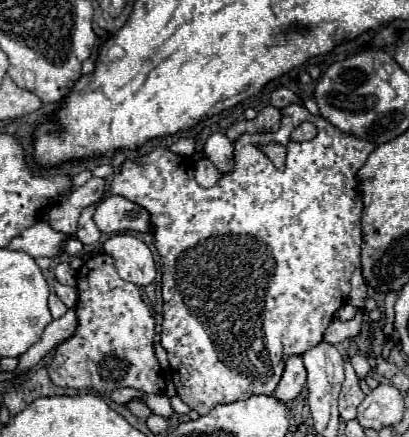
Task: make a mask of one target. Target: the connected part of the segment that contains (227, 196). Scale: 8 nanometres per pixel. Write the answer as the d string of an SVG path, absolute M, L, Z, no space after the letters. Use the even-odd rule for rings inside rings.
M289 104L281 110L281 128L273 134L243 134L235 140L235 168L219 178L219 182L211 188L201 188L195 182L193 176L193 160L173 154L165 148L155 148L151 154L141 156L137 160L127 160L123 170L113 178L109 192L113 196L123 196L127 200L133 200L135 204L143 206L149 212L151 228L153 228L153 240L155 248L161 256L161 284L163 284L163 324L161 324L161 346L169 354L169 364L173 372L173 382L177 396L195 412L201 416L207 414L213 406L217 404L229 404L237 400L247 400L257 394L271 396L283 376L283 368L289 356L301 356L313 346L317 346L323 340L323 334L327 326L333 320L333 314L347 302L349 298L349 280L355 268L359 268L359 252L361 252L361 232L359 232L359 216L361 216L361 200L357 198L355 186L357 186L357 170L365 164L367 156L373 152L373 144L359 140L355 136L343 136L335 126L331 126L327 120L321 116L309 114L309 110L303 104ZM301 122L313 122L319 130L317 138L311 142L301 142L301 144L291 144L289 134L293 128L297 128ZM269 142L281 142L287 146L287 160L285 168L277 170L273 162L255 148L255 144L269 144Z

